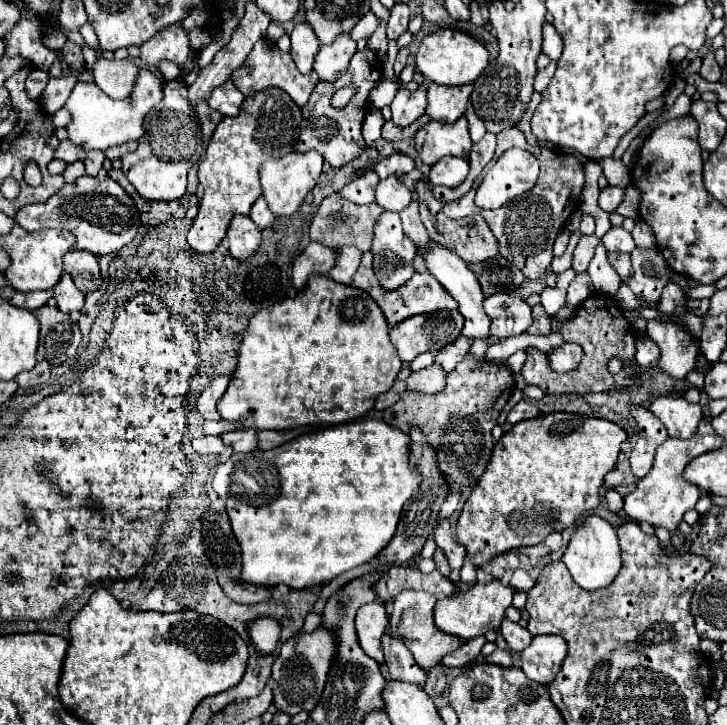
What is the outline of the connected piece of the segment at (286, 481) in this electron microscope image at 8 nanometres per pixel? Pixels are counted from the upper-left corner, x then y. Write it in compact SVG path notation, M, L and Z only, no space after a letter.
M361 418L361 420L353 420L347 424L337 424L337 426L323 426L315 432L303 434L293 438L291 442L277 446L269 452L263 450L255 450L249 454L233 454L225 464L219 464L215 478L213 478L213 488L215 492L227 502L227 514L231 520L231 528L233 534L241 546L241 556L243 556L243 580L255 586L277 586L277 584L287 584L293 590L303 590L303 588L311 588L317 584L329 584L333 578L337 578L339 574L367 564L371 562L389 542L391 536L395 534L403 504L411 498L413 490L419 486L419 470L411 468L409 464L409 444L411 438L409 434L401 432L395 426L385 424L383 420L371 420L371 418Z

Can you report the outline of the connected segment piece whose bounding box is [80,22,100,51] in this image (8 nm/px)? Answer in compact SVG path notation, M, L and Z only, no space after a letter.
M89 22L85 23L81 27L80 33L82 34L85 42L89 46L91 46L95 51L100 49L99 42L98 42L95 30Z

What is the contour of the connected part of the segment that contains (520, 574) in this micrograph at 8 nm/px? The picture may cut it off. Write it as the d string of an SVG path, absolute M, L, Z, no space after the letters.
M517 570L513 580L511 580L511 586L515 590L523 590L523 592L529 592L533 588L533 584L535 584L535 580L527 572L523 572L523 570Z

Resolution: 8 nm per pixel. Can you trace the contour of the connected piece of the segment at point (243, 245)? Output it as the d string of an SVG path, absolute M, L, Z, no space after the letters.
M235 214L229 222L227 230L227 248L233 258L245 260L251 256L261 244L261 230L253 224L249 216Z

